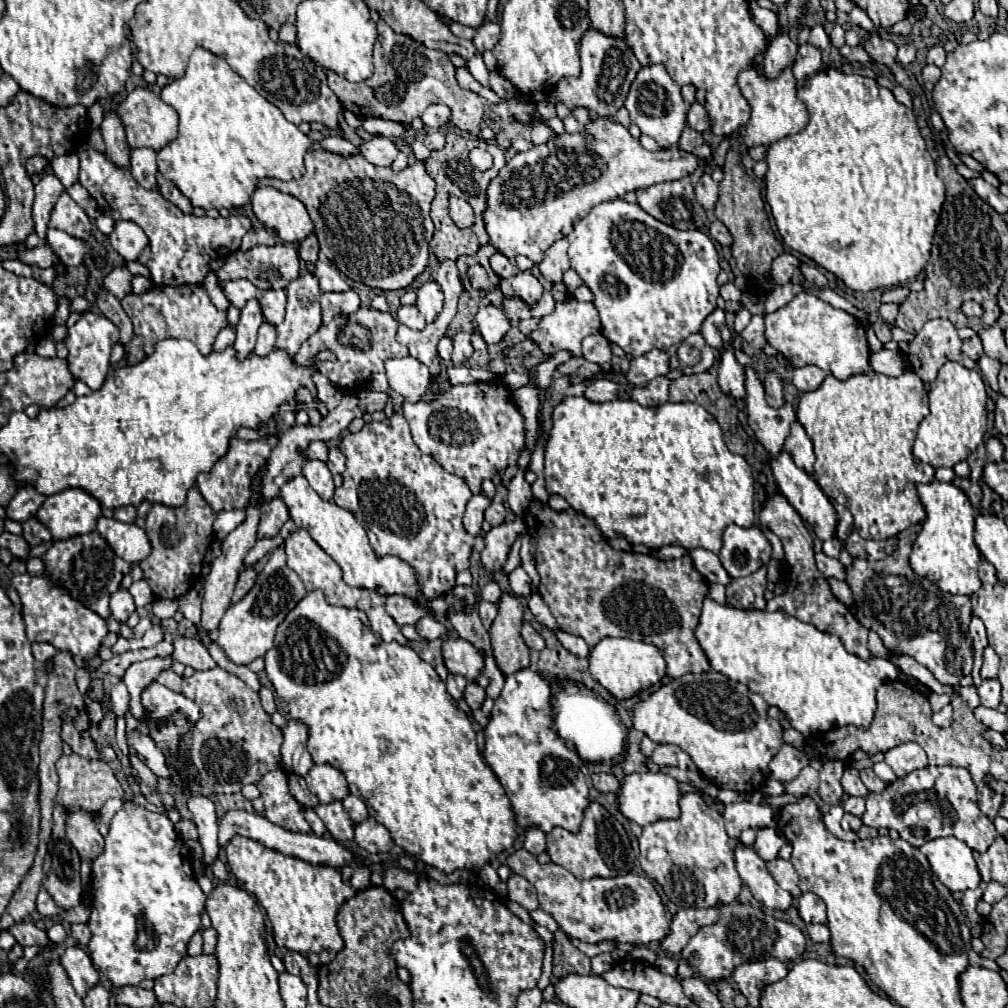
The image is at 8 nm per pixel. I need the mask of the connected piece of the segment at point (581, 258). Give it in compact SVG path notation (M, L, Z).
M615 199L615 201L607 201L601 203L597 207L591 209L591 213L587 217L583 217L575 229L567 235L569 239L569 259L571 259L571 269L577 271L577 275L583 279L583 283L591 289L593 293L593 305L599 311L601 317L601 333L615 345L619 345L625 353L633 355L633 357L641 357L645 353L649 353L651 349L661 349L661 351L669 351L669 347L683 343L683 339L687 339L691 333L699 333L703 319L715 311L717 307L717 297L719 297L719 285L717 285L717 275L721 271L719 267L719 255L717 249L713 245L713 241L701 233L699 229L689 229L689 231L679 231L671 225L665 225L661 221L657 221L655 217L651 217L647 211L643 211L637 203L627 203L623 199Z

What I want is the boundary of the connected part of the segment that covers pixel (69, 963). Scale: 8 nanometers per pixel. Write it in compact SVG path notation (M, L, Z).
M69 947L61 955L61 965L79 997L85 997L91 987L99 983L99 973L91 963L91 957L81 947Z

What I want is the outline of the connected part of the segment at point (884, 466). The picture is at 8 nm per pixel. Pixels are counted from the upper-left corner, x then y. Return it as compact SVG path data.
M905 371L901 377L863 373L845 381L827 375L819 389L803 393L801 403L797 405L797 419L811 437L815 457L819 459L819 473L815 473L815 481L827 497L839 505L845 505L853 513L855 529L863 539L889 539L899 535L903 529L925 521L925 509L915 487L919 483L931 483L935 479L935 469L921 461L915 463L911 447L919 423L927 415L927 391L923 381L913 371Z

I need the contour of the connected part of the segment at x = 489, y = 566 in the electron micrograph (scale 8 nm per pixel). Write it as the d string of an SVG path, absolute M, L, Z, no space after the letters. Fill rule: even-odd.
M515 517L513 521L507 521L507 523L501 523L501 525L493 527L485 535L485 549L481 551L483 569L487 573L501 571L501 567L507 561L507 555L509 555L509 549L513 545L515 537L519 533L525 533L525 531L527 531L527 527L525 527L521 517Z

